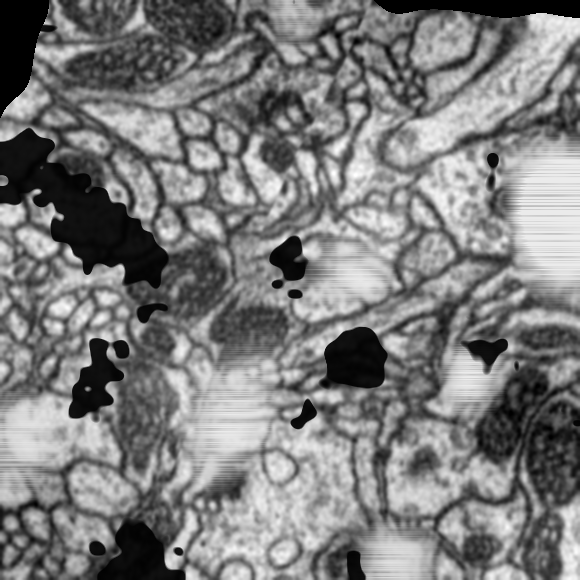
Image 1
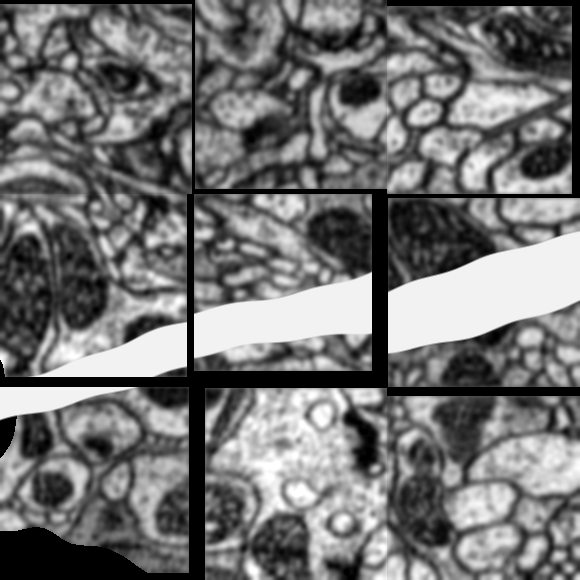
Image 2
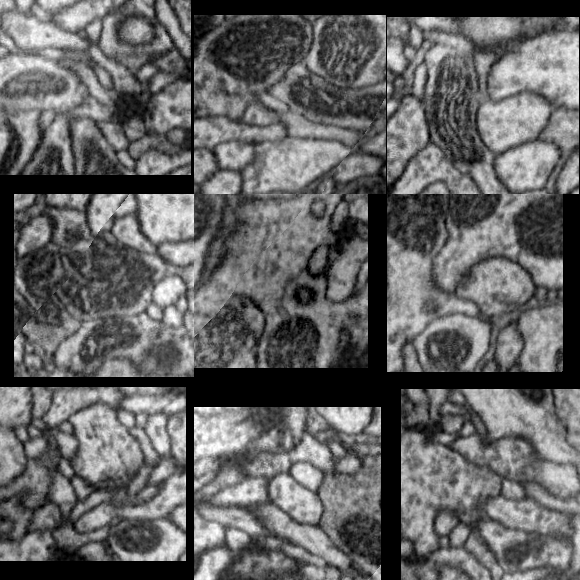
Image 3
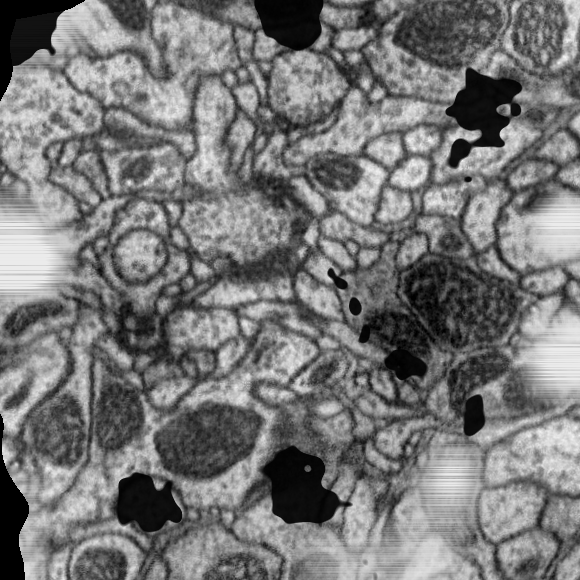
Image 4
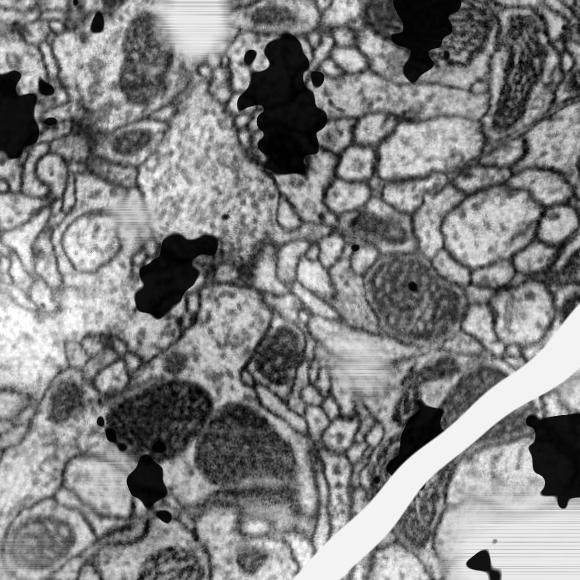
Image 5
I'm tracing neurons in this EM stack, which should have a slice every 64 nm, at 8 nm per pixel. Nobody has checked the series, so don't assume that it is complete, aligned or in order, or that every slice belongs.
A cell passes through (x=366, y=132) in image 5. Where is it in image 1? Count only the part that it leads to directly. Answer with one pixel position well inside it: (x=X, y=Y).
(x=191, y=123)

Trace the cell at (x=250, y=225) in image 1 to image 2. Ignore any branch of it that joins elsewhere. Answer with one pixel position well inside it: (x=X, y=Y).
(x=359, y=158)

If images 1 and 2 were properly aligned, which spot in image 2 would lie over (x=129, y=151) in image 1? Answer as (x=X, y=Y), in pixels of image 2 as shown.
(x=506, y=128)

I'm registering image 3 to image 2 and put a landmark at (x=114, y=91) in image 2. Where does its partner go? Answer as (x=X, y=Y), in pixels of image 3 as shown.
(x=504, y=565)

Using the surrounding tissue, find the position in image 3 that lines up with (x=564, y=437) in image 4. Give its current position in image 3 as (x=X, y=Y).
(x=565, y=51)

